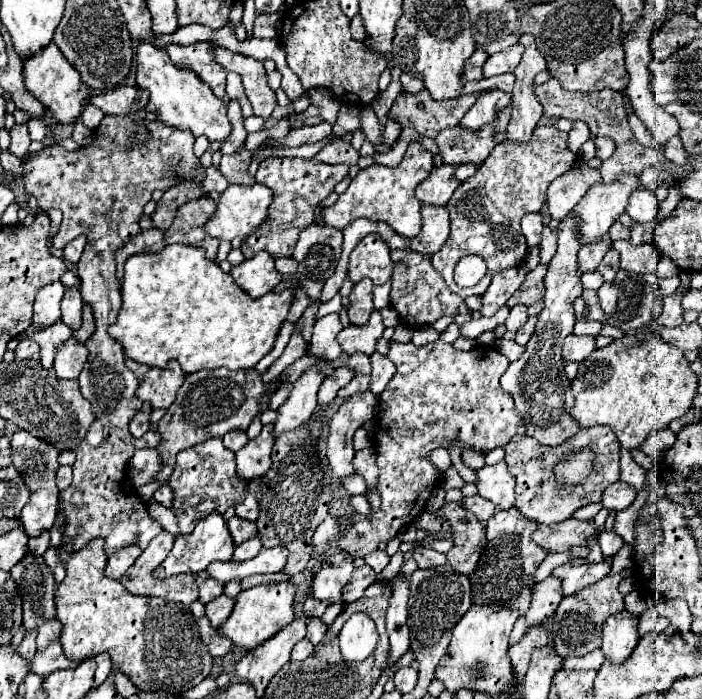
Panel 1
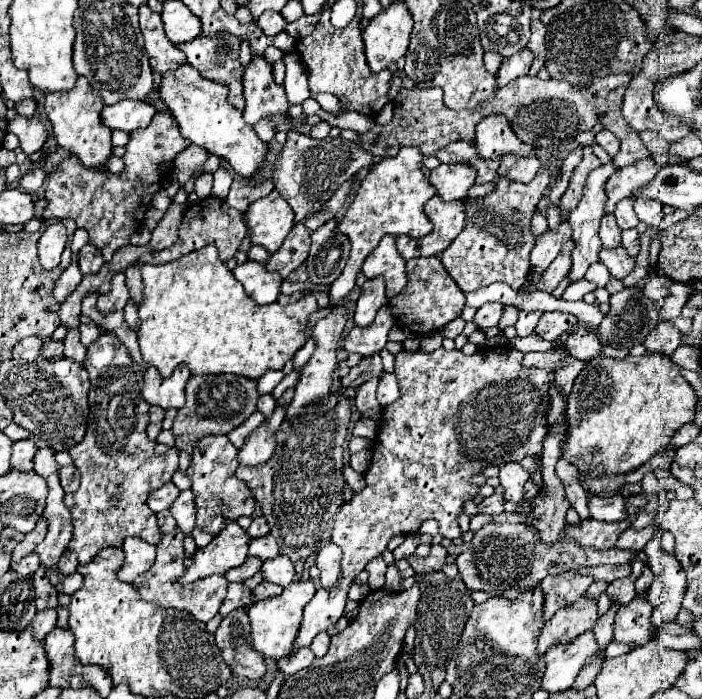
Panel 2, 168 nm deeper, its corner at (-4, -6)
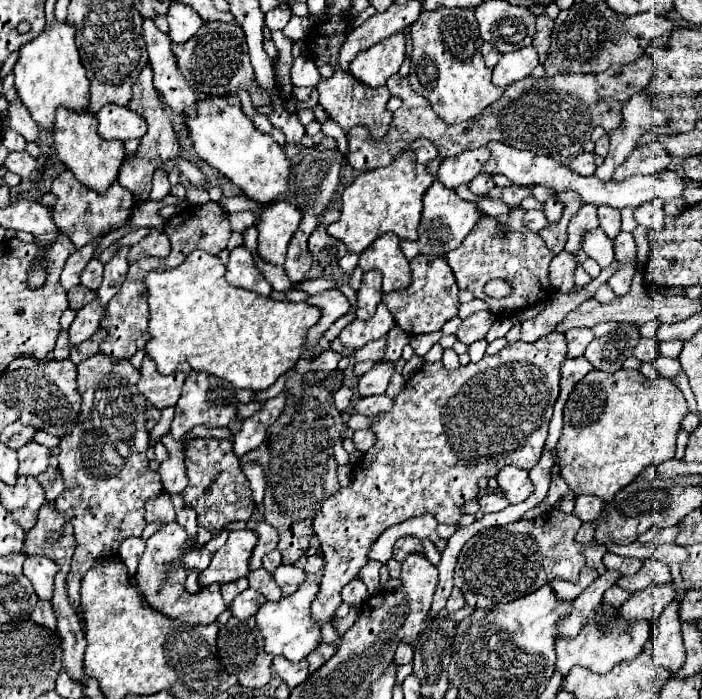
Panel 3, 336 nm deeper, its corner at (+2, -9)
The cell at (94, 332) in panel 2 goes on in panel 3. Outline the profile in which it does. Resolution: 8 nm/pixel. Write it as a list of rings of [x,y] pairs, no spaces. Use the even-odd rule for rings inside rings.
[[[101,328],[101,330],[99,330],[97,334],[93,334],[89,340],[85,340],[85,342],[73,346],[73,348],[71,348],[71,356],[69,356],[69,358],[73,360],[73,364],[81,364],[83,360],[95,356],[95,354],[99,352],[99,344],[105,340],[105,336],[107,336],[107,332]]]

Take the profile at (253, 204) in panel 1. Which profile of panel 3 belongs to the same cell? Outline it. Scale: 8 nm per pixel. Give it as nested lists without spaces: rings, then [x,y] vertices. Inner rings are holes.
[[[287,200],[267,204],[261,212],[259,230],[259,256],[265,262],[283,266],[291,236],[297,232],[303,214]]]

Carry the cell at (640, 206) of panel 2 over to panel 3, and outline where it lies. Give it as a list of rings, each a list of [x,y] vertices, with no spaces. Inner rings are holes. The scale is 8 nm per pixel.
[[[649,200],[647,204],[635,208],[635,220],[651,232],[663,230],[663,216],[663,200]]]

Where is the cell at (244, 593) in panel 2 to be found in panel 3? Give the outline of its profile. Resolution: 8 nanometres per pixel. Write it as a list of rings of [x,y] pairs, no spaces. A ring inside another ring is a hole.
[[[247,588],[245,592],[241,592],[241,594],[233,600],[233,604],[231,604],[233,616],[237,616],[239,620],[251,618],[251,616],[255,616],[255,612],[259,610],[261,602],[263,602],[263,596],[261,596],[257,590]]]

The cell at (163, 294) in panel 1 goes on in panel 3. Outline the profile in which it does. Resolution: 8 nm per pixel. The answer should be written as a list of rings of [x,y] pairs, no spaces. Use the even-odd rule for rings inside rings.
[[[203,250],[191,252],[187,260],[173,270],[149,272],[145,284],[151,310],[151,340],[145,350],[157,364],[157,370],[161,374],[171,374],[177,364],[185,360],[195,372],[211,372],[243,390],[265,390],[275,384],[281,374],[289,372],[303,354],[303,344],[307,342],[305,338],[309,328],[321,318],[319,308],[307,302],[279,302],[231,286],[225,280],[225,266],[221,260]]]

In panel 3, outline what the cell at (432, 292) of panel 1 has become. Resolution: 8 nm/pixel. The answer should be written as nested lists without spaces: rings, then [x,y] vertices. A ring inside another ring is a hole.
[[[415,256],[411,260],[411,270],[413,270],[411,288],[383,294],[383,302],[389,308],[389,312],[393,314],[397,326],[401,326],[401,330],[405,330],[411,336],[429,334],[429,332],[441,330],[441,326],[447,320],[457,316],[459,288],[455,284],[455,276],[449,268],[451,266],[447,264],[447,260],[443,256]]]

